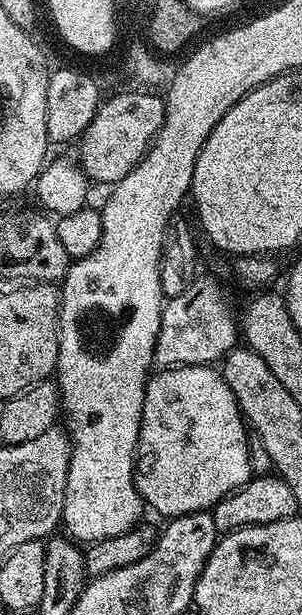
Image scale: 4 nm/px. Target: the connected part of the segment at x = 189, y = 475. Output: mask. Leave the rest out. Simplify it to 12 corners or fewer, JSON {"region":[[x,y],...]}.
{"region":[[222,371],[147,382],[135,485],[163,518],[252,479]]}

